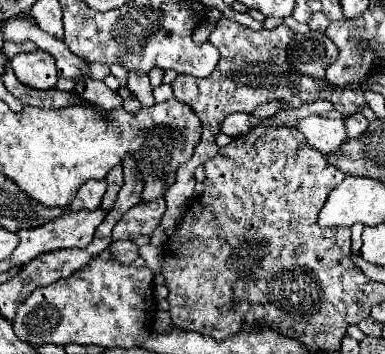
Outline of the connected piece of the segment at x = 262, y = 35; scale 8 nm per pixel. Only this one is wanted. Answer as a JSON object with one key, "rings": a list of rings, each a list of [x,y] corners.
{"rings":[[[222,17],[208,37],[208,41],[214,47],[218,47],[218,51],[220,51],[220,61],[212,75],[208,75],[204,79],[198,79],[192,75],[176,77],[176,81],[172,83],[174,95],[176,95],[176,99],[180,99],[188,107],[192,107],[192,111],[200,117],[200,121],[204,123],[204,135],[194,149],[194,157],[176,171],[176,183],[164,195],[166,213],[162,217],[162,229],[176,227],[182,221],[182,217],[186,213],[186,209],[184,209],[186,203],[190,203],[194,199],[194,185],[196,185],[194,169],[218,153],[219,148],[215,141],[216,133],[220,131],[220,123],[224,121],[226,115],[252,113],[258,105],[268,103],[268,101],[278,101],[284,105],[284,109],[298,109],[298,107],[302,107],[306,103],[314,103],[314,101],[330,101],[334,105],[334,109],[340,111],[344,117],[354,115],[362,105],[366,105],[362,87],[358,83],[352,83],[352,85],[346,85],[340,89],[340,87],[330,87],[328,81],[324,81],[324,79],[316,81],[312,77],[304,77],[302,73],[296,73],[296,69],[292,69],[292,65],[288,61],[288,45],[294,35],[296,33],[284,23],[272,31],[262,29],[256,33],[236,21]]]}

